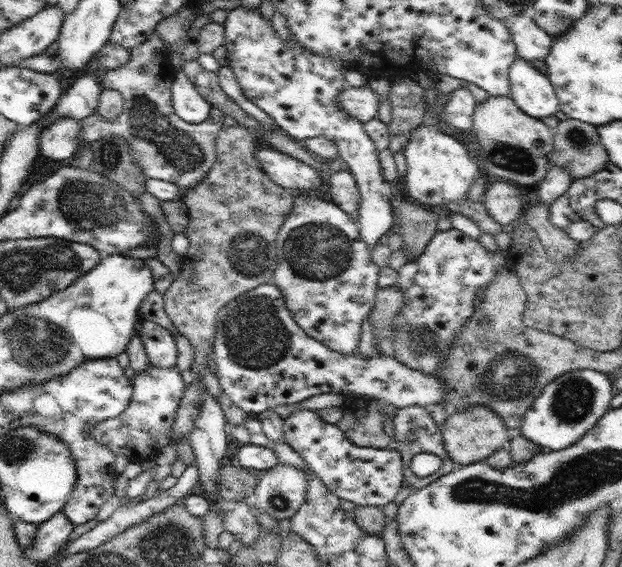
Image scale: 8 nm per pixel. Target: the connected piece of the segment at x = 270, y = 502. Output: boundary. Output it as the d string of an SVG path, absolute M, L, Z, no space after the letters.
M276 464L263 472L255 488L256 512L266 512L275 520L290 519L298 512L308 493L304 470Z

